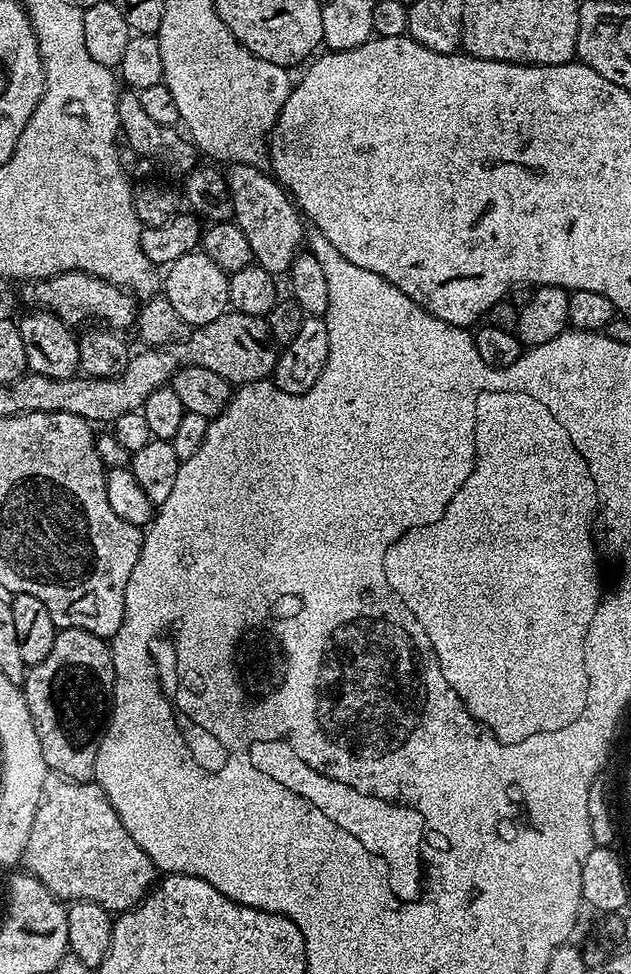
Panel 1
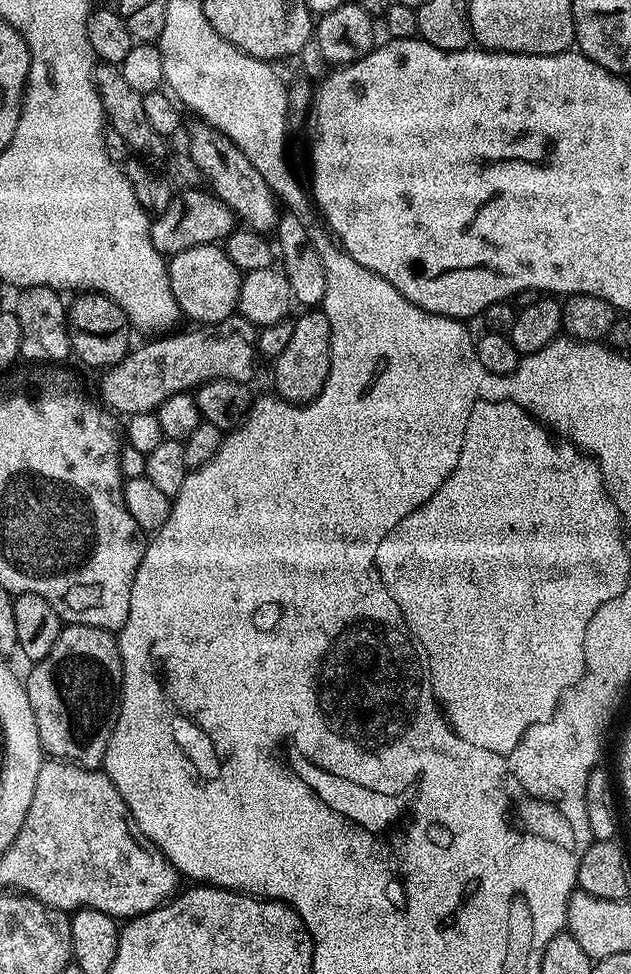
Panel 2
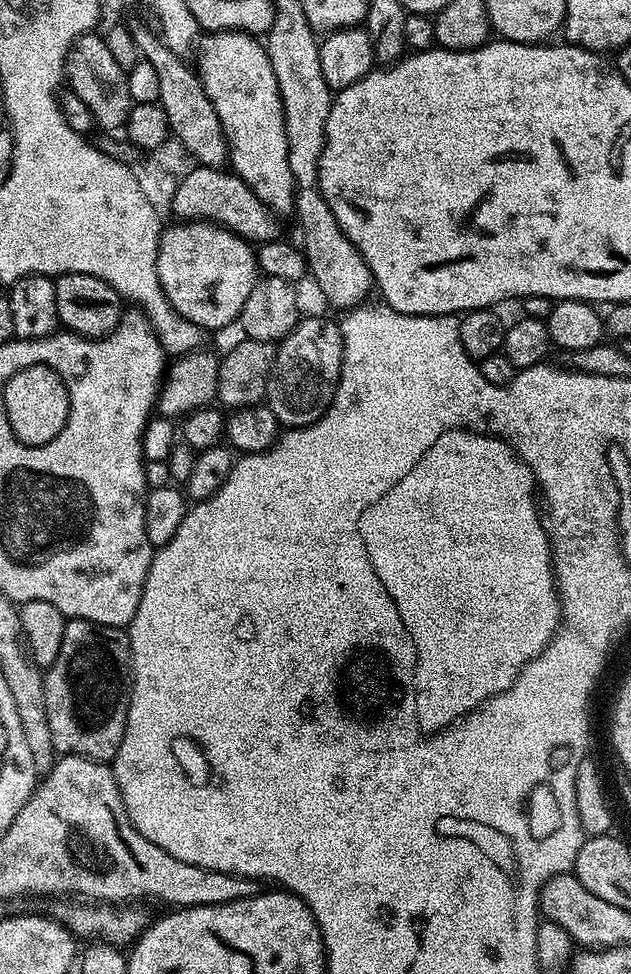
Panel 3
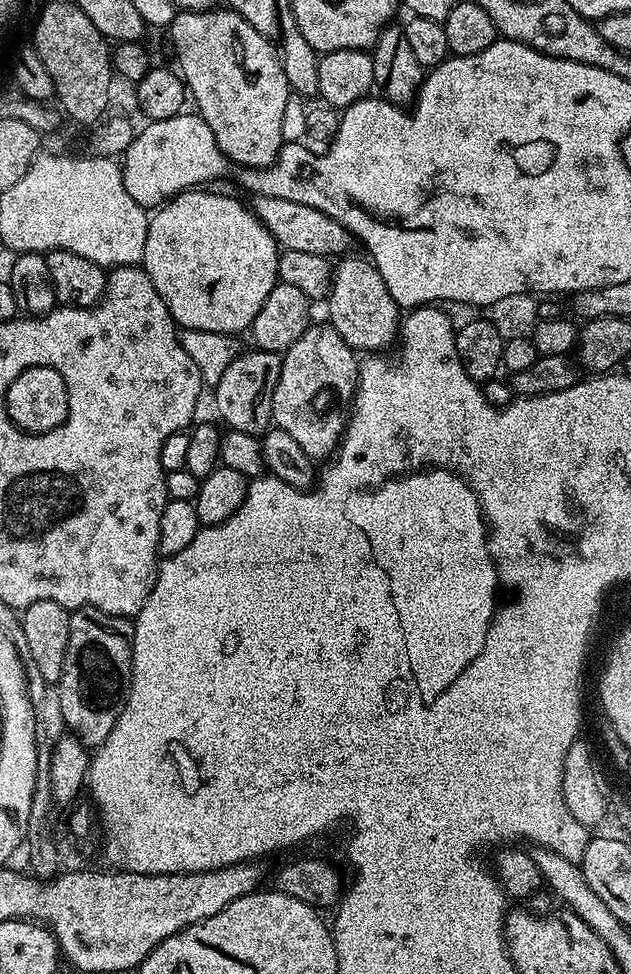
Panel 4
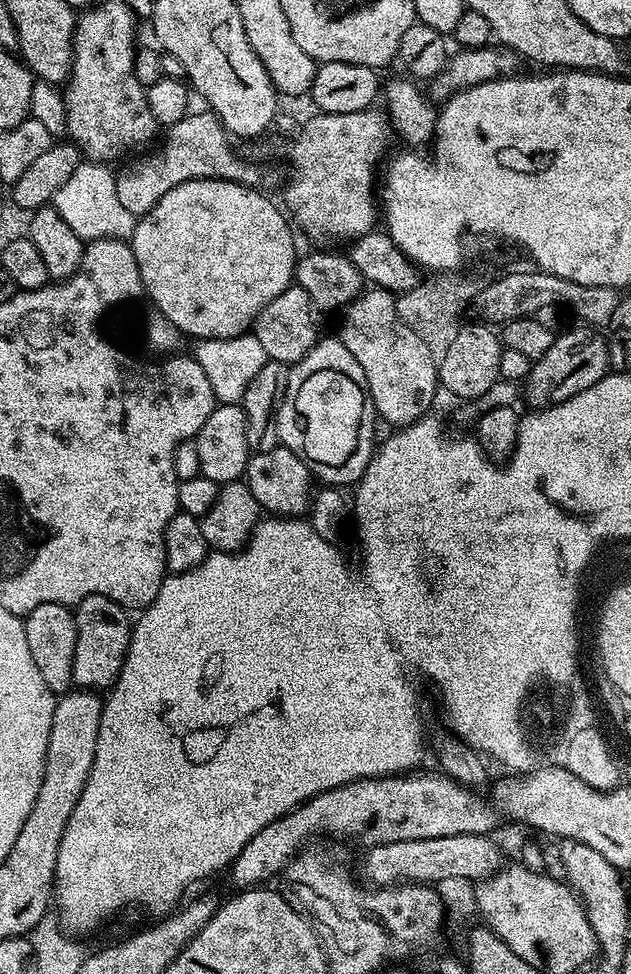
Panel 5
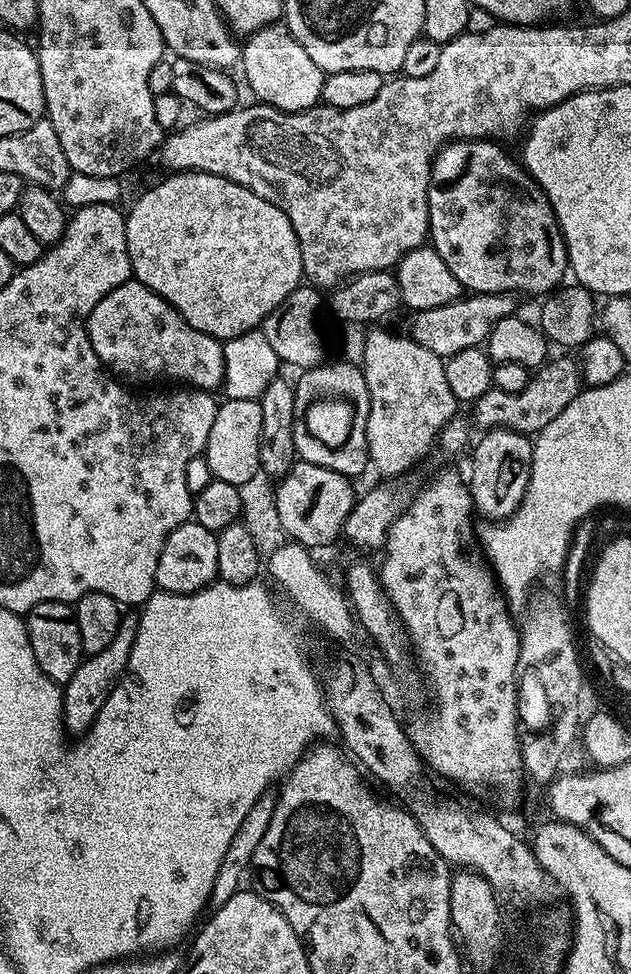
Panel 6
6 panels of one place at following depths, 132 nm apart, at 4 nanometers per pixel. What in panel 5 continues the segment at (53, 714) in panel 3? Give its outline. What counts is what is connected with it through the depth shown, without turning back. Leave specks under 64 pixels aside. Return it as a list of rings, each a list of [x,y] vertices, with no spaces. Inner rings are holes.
[[[102,594],[82,598],[75,605],[78,642],[74,650],[74,674],[72,683],[80,690],[108,690],[115,685],[124,665],[124,656],[132,640],[133,625],[128,624],[129,613],[120,604],[115,604]]]

